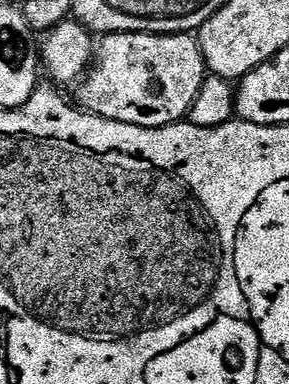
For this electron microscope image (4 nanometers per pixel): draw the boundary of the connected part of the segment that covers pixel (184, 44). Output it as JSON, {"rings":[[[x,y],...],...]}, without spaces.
{"rings":[[[110,33],[101,36],[92,64],[79,82],[81,110],[118,123],[130,123],[143,129],[164,129],[183,122],[206,76],[200,42],[187,33]]]}

